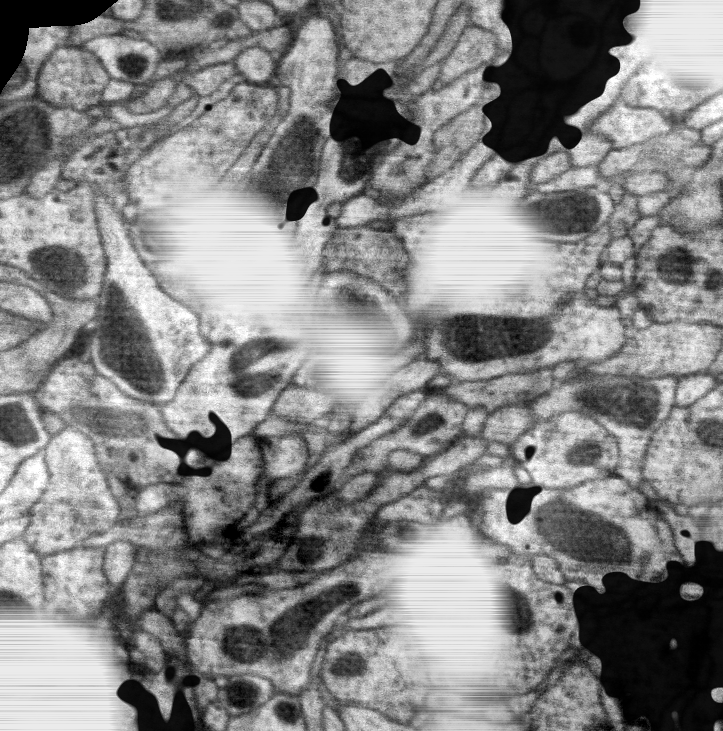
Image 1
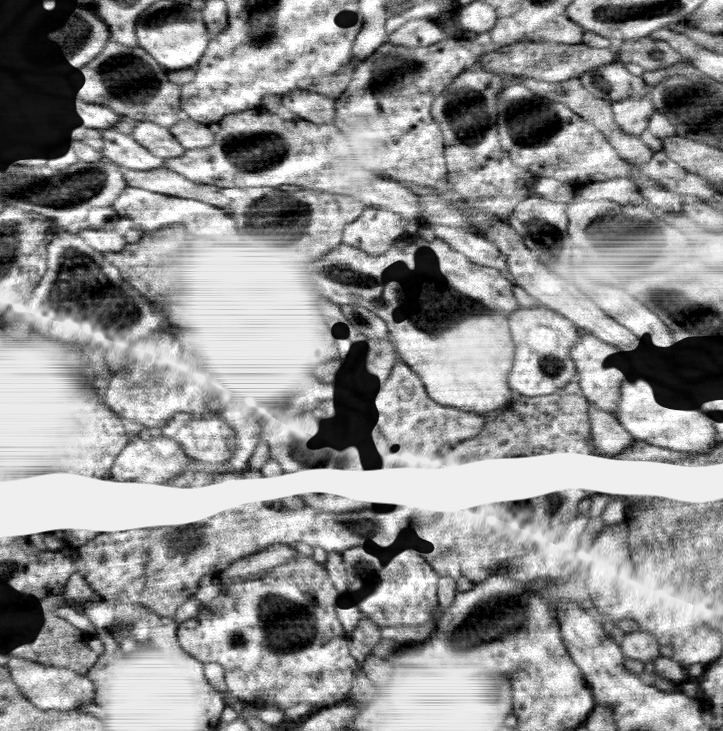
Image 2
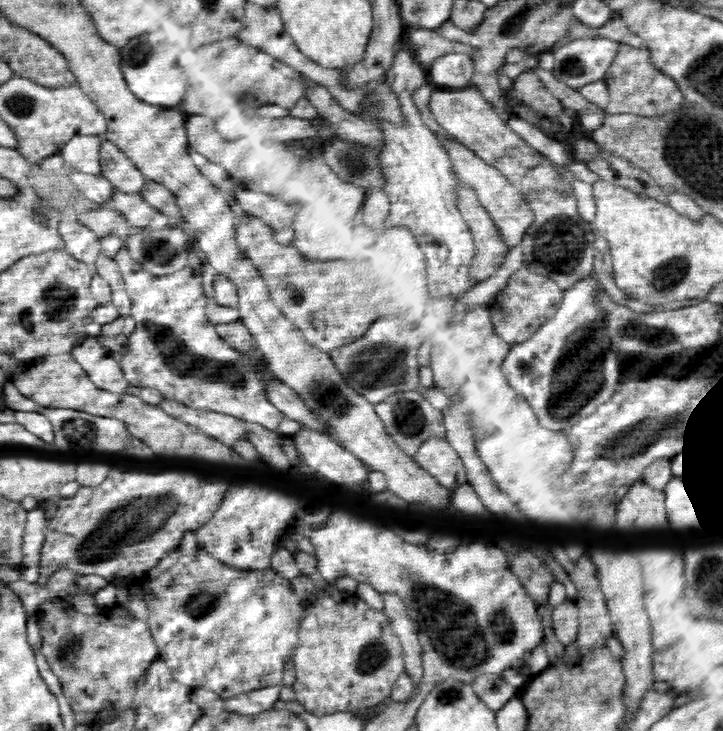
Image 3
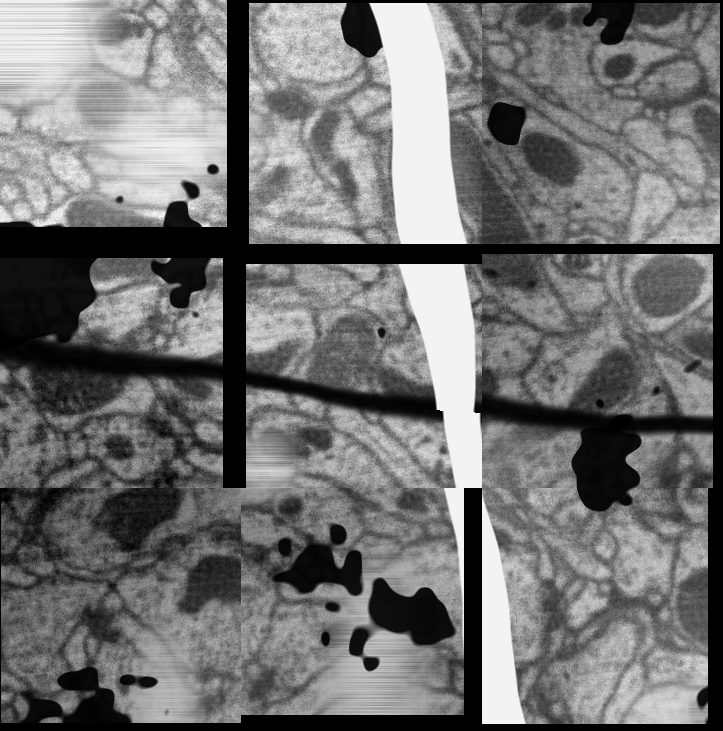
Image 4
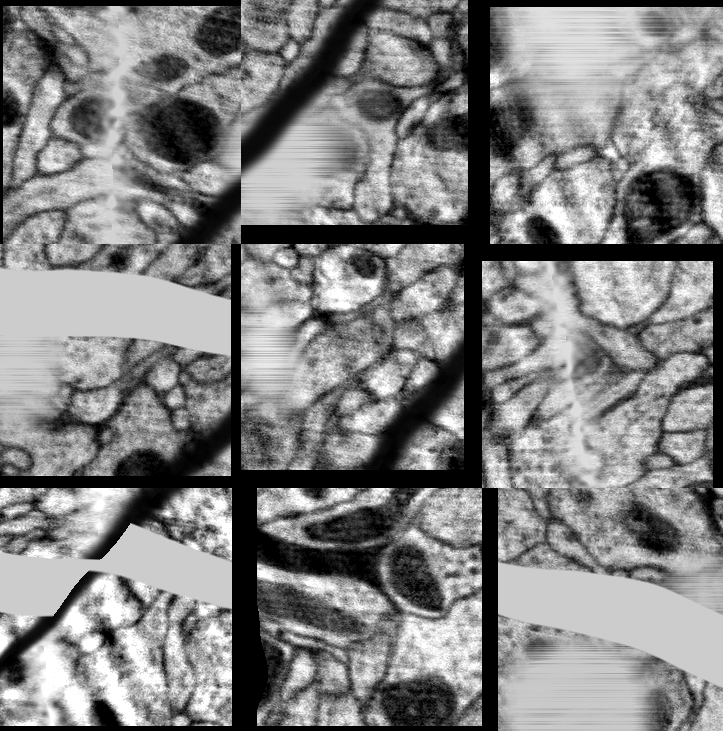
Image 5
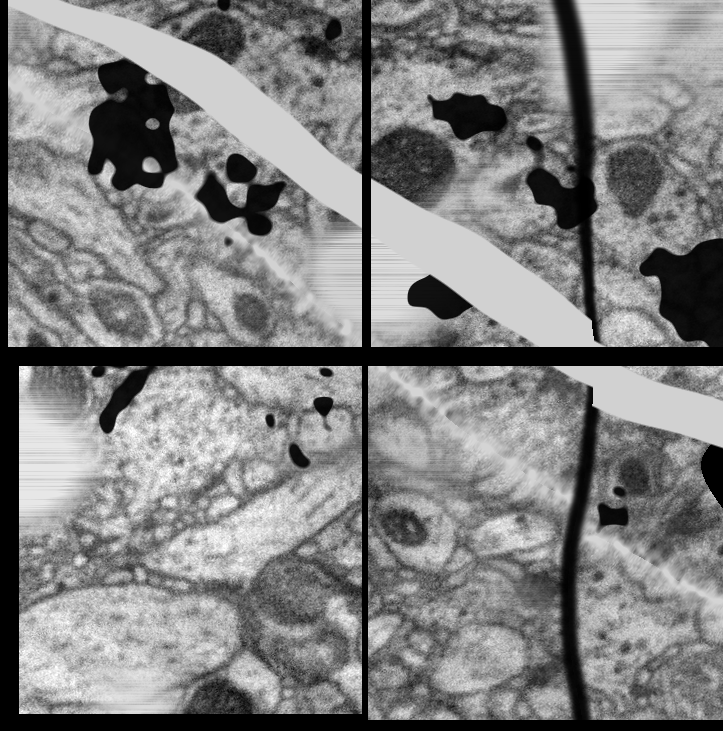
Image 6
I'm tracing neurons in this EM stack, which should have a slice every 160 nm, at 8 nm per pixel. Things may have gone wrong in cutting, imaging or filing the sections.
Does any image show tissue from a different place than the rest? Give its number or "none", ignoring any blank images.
6

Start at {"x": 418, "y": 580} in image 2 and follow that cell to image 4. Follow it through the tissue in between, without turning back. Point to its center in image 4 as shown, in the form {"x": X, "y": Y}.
{"x": 317, "y": 507}

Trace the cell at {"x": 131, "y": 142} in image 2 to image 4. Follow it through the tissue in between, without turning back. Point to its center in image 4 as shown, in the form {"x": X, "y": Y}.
{"x": 69, "y": 168}

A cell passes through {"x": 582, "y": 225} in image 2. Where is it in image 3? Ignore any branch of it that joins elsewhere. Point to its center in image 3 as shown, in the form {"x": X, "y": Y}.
{"x": 656, "y": 256}

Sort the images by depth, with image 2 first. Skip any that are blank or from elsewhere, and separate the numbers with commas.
2, 4, 1, 3, 5

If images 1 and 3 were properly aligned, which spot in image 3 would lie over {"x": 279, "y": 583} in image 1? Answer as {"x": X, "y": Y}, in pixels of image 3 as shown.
{"x": 453, "y": 556}

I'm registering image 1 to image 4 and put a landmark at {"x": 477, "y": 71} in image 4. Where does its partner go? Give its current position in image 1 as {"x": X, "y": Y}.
{"x": 280, "y": 68}

